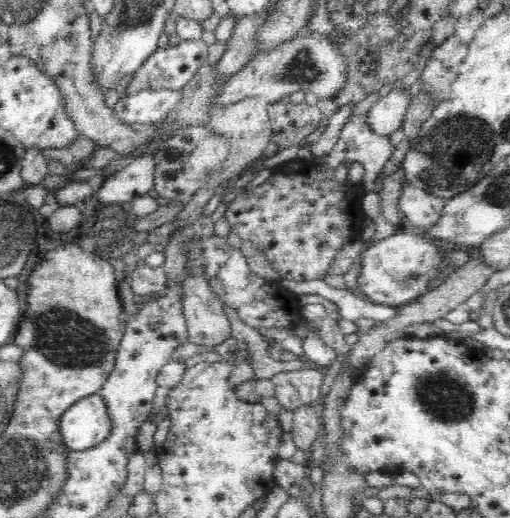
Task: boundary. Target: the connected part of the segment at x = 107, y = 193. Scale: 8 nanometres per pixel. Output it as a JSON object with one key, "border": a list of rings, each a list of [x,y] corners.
{"border":[[[155,152],[134,156],[126,166],[108,175],[98,188],[96,196],[102,202],[120,202],[125,205],[146,195],[153,189],[155,178]]]}

